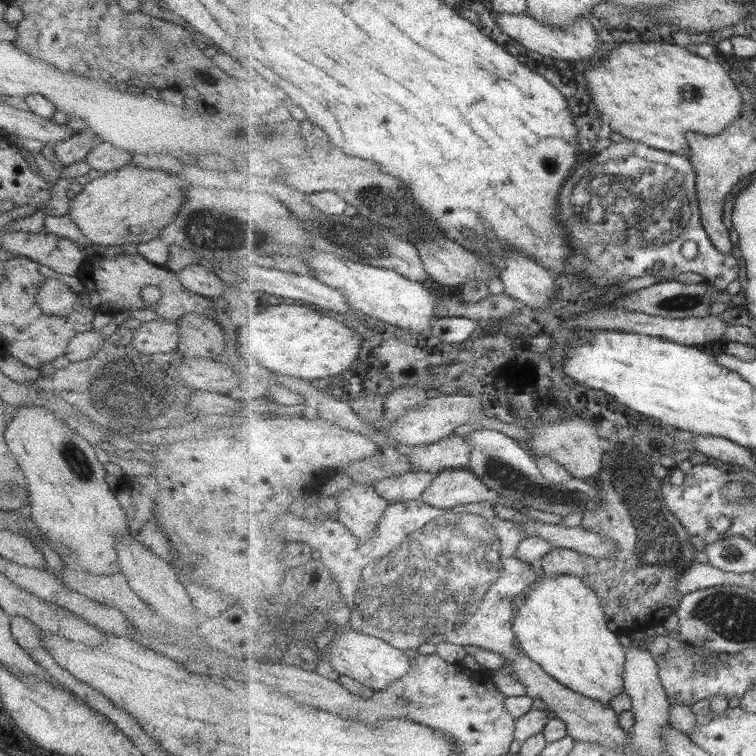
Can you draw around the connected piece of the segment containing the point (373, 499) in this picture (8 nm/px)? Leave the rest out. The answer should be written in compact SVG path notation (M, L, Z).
M356 483L354 490L344 490L340 493L340 520L350 528L350 531L362 542L369 542L378 533L381 518L387 513L392 502L385 499L378 491L376 484Z

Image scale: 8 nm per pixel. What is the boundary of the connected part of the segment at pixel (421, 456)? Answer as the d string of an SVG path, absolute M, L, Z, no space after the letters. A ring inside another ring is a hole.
M454 434L434 444L413 447L410 458L415 470L439 473L448 469L467 469L473 452L467 437Z

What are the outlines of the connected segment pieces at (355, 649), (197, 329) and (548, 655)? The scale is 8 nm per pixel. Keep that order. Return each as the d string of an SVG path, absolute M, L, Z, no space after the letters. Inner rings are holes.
M353 629L339 639L334 639L325 656L343 675L363 682L369 688L373 688L375 692L386 690L395 682L408 676L413 669L412 658L404 650L386 642L385 639Z
M188 313L180 321L179 349L184 356L216 358L225 352L223 328L216 319Z
M581 576L543 578L521 600L515 631L523 650L558 682L609 703L625 691L627 648L609 626L602 596Z

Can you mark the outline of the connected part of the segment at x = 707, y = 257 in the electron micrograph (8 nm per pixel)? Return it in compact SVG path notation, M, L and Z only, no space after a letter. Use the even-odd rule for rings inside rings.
M632 139L612 143L594 159L577 166L561 196L561 221L569 228L570 248L573 248L568 273L582 272L584 280L607 289L622 284L624 276L631 280L652 275L668 282L680 274L694 272L703 275L706 282L714 284L718 290L726 291L732 282L740 278L742 264L738 258L722 254L710 239L702 218L697 180L694 163L686 155L654 149ZM690 241L699 247L698 255L692 260L682 254L684 244Z

